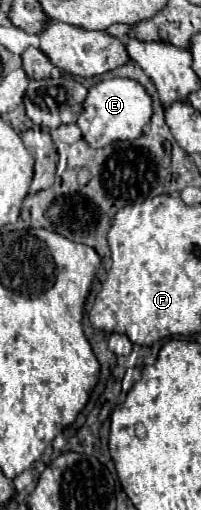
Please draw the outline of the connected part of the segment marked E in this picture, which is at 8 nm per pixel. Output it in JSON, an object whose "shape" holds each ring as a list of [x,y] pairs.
{"shape":[[[106,79],[96,83],[84,101],[84,111],[78,117],[78,127],[84,139],[94,147],[104,147],[114,141],[134,141],[144,133],[144,127],[152,119],[152,97],[146,89],[132,79]]]}

